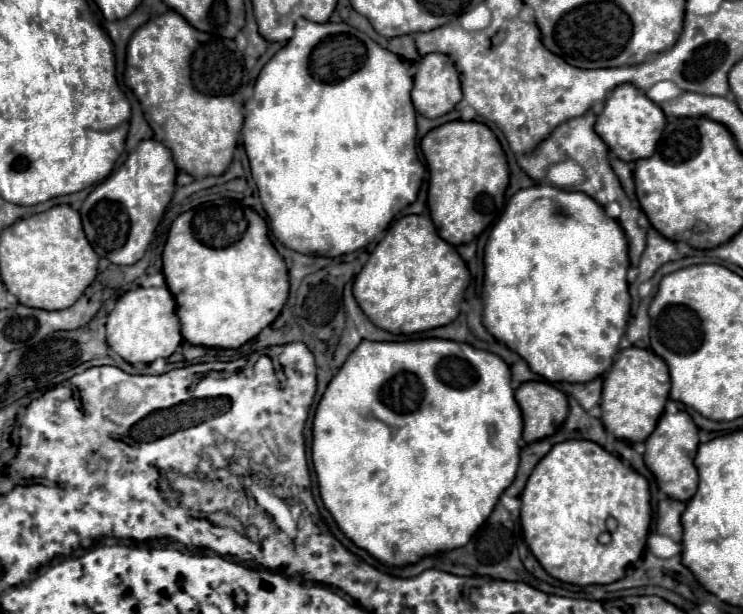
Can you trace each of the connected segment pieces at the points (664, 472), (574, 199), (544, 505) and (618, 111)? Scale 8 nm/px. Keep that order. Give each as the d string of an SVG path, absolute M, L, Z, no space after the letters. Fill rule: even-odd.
M687 412L677 414L663 414L657 422L657 428L653 434L645 440L647 452L645 452L645 464L655 474L659 488L681 502L687 502L697 492L697 470L695 470L695 450L699 446L699 428L695 426L693 418Z
M531 186L515 192L503 216L493 226L487 246L485 246L485 308L483 308L483 326L503 344L507 344L511 350L515 350L529 368L543 376L549 382L589 382L601 374L605 374L613 362L613 356L619 350L619 340L625 334L625 324L629 318L631 298L627 296L627 268L629 268L629 256L627 256L627 238L619 226L617 220L609 218L593 198L589 198L583 192L567 192L557 190L553 186Z
M567 440L555 444L551 452L539 460L531 472L527 486L521 494L521 526L529 550L535 554L547 574L569 584L611 584L625 576L628 566L637 562L645 550L645 540L651 524L649 484L631 466L623 464L621 458L609 454L595 442L589 440ZM607 516L617 518L619 526L611 532L609 544L599 544L597 536L605 532Z
M621 84L617 86L607 102L603 112L597 116L595 132L601 136L601 140L609 146L611 154L625 162L635 162L641 158L649 158L657 146L657 140L661 138L661 132L665 128L665 114L663 110L651 102L639 88L633 84Z

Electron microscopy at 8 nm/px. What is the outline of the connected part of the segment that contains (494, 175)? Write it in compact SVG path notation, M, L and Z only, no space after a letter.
M455 120L425 134L421 152L429 166L427 204L439 236L453 246L473 242L505 208L509 166L499 140L481 122Z

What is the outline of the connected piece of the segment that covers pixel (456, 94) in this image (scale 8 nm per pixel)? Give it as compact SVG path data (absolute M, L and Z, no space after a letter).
M427 54L415 74L411 100L425 118L439 118L461 100L459 72L447 54Z

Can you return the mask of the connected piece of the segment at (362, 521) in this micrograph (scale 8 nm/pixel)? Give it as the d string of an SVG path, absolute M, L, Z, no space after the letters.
M423 338L423 340L405 340L405 342L371 342L361 340L361 344L347 356L345 364L331 378L313 418L313 444L311 458L313 468L319 480L319 492L325 508L331 512L339 530L355 542L355 546L367 550L375 560L385 566L407 566L415 564L425 556L447 552L465 546L471 536L483 526L483 522L493 512L499 496L515 480L519 466L519 444L521 444L523 420L519 406L513 398L511 388L511 370L509 366L493 352L473 348L471 344L461 344L441 338Z

